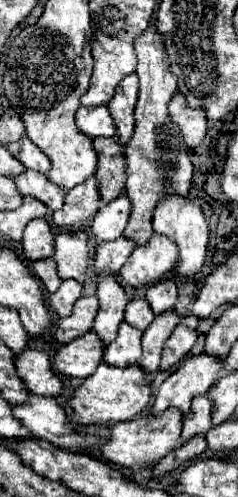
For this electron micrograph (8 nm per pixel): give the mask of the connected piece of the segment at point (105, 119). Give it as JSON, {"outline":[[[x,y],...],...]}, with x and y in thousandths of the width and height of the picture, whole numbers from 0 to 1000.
{"outline":[[[340,213],[324,221],[315,245],[340,258],[340,266],[357,266],[382,278],[483,274],[483,249],[475,249],[475,237],[466,237],[450,213],[408,213],[391,221]]]}

